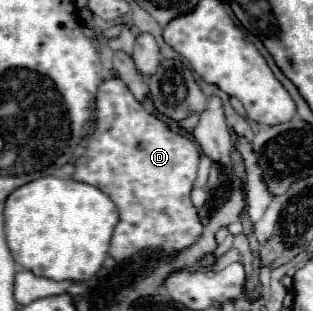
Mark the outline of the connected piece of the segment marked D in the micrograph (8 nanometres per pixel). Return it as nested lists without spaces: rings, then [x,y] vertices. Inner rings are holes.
[[[112,75],[98,85],[96,93],[96,129],[88,137],[88,147],[82,157],[74,163],[72,179],[80,183],[88,183],[100,191],[104,191],[118,207],[120,221],[114,229],[110,243],[110,257],[120,263],[126,257],[132,257],[138,251],[156,251],[160,259],[174,255],[186,247],[192,247],[202,235],[202,221],[198,217],[198,209],[190,201],[190,191],[196,181],[200,149],[186,135],[174,133],[164,121],[148,113],[142,103],[136,101],[126,83]]]

